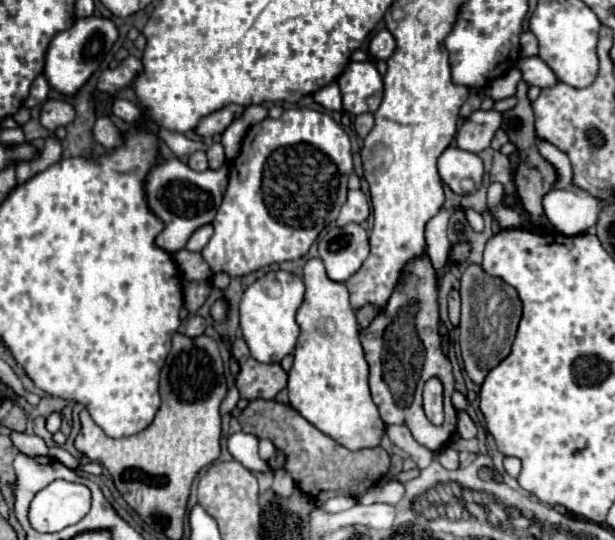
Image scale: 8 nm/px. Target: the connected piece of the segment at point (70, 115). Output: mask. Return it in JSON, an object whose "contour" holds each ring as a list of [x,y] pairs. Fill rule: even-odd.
{"contour":[[[48,100],[42,104],[42,116],[40,116],[40,124],[54,132],[60,126],[66,126],[74,120],[74,108],[64,102],[64,100]]]}

